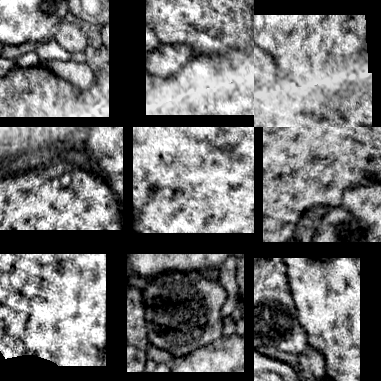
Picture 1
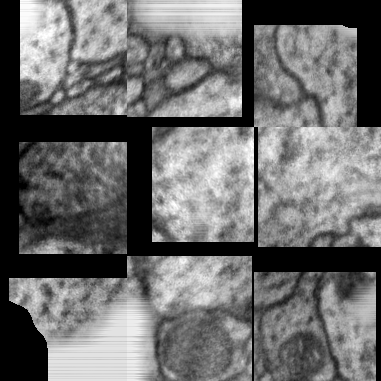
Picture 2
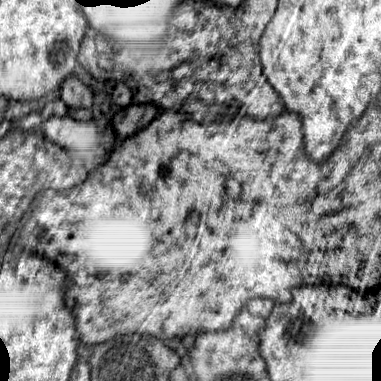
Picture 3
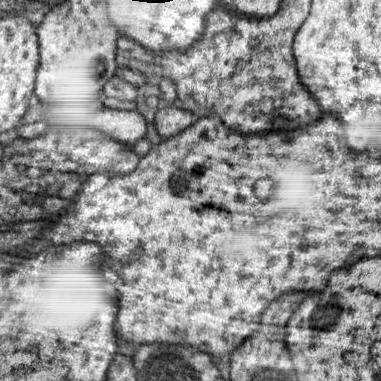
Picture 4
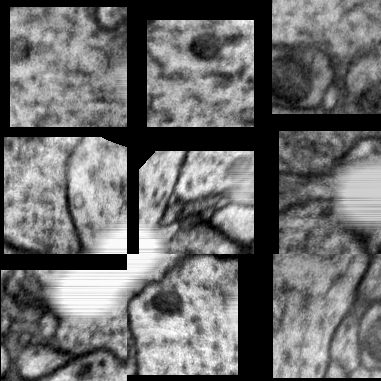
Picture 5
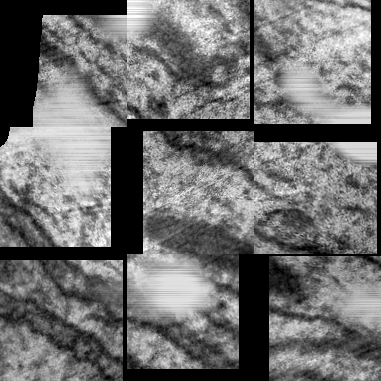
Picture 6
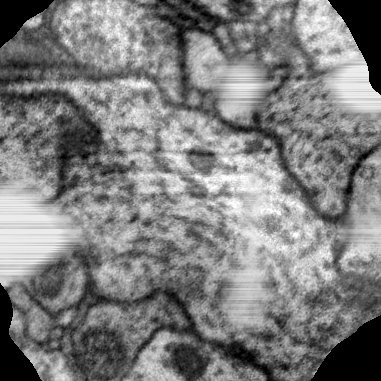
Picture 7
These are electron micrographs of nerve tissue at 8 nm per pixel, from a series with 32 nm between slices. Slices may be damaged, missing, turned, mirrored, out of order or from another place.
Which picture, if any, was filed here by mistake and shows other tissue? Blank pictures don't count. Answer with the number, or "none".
6

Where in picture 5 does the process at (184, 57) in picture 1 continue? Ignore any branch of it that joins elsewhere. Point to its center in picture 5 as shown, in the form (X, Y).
(35, 362)

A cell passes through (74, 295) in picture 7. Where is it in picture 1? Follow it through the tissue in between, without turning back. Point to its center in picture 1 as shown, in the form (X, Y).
(184, 314)

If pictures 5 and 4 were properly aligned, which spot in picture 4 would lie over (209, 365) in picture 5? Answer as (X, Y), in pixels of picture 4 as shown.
(365, 373)

